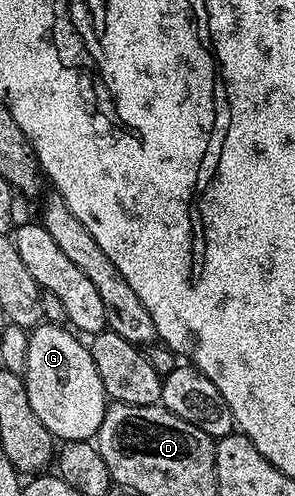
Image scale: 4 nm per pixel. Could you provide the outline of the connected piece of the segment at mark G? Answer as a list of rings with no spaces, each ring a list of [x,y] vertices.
[[[62,324],[35,326],[29,335],[24,377],[32,412],[40,416],[40,424],[44,424],[55,439],[91,441],[104,420],[108,399],[104,384],[100,384],[100,372],[96,372],[96,364],[92,364],[89,345],[73,329]]]

